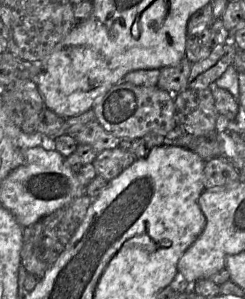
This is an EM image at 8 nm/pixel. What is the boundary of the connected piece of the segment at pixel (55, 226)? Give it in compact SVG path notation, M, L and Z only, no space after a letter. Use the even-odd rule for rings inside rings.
M86 193L75 198L69 204L45 216L37 223L24 227L21 250L21 265L29 274L43 278L64 251L73 234L84 219L93 199Z

